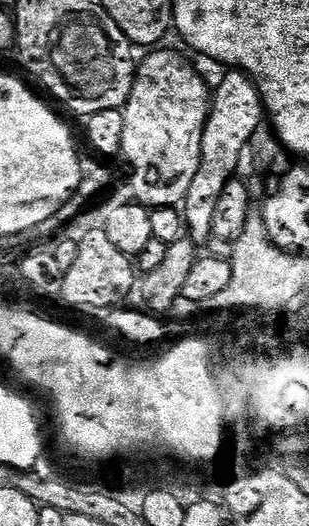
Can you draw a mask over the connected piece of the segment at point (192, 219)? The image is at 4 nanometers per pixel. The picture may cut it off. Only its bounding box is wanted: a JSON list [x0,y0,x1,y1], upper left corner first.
[183,71,267,243]

